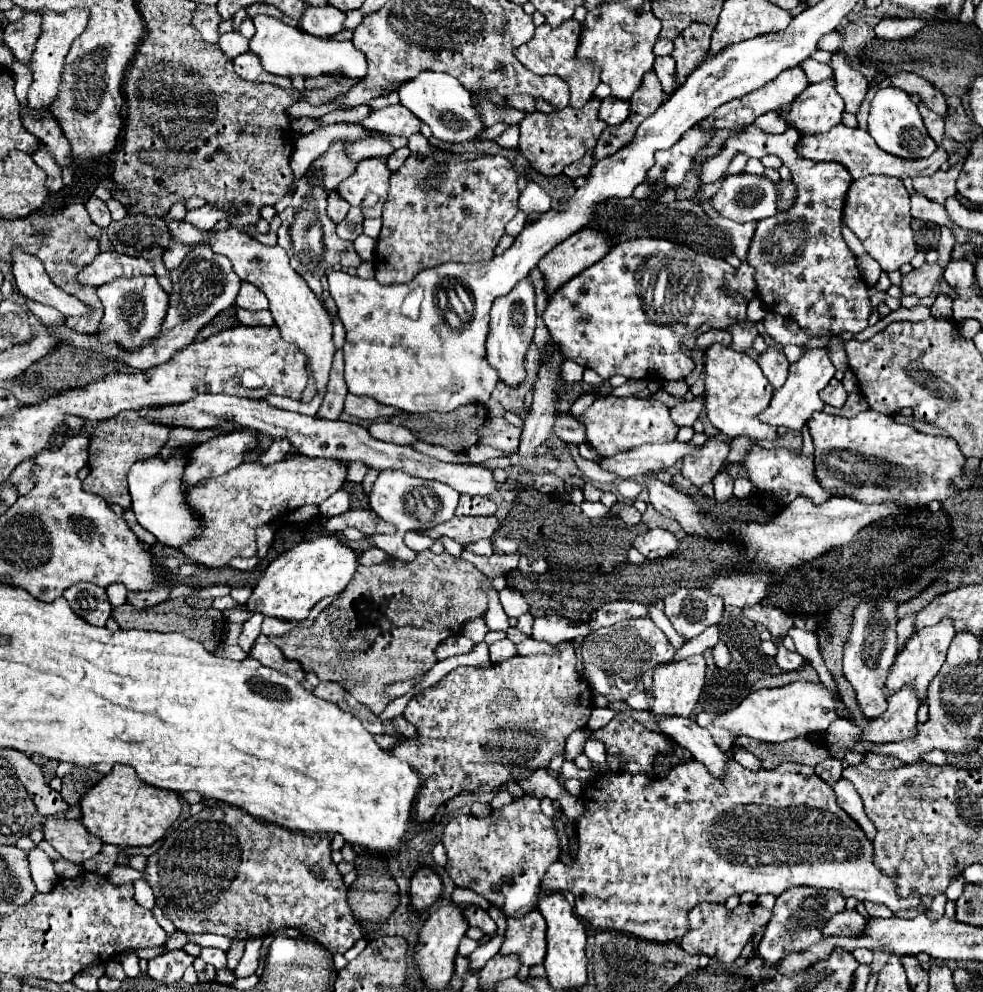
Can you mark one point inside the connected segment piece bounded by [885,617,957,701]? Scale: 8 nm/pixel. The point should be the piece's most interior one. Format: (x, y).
(924, 653)

